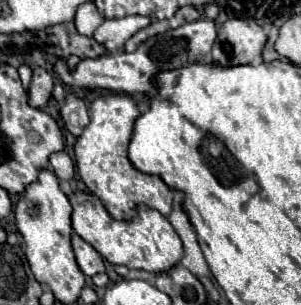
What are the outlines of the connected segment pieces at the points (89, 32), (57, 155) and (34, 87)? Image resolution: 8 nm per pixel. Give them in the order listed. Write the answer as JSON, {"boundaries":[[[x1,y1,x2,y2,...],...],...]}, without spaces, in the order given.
{"boundaries":[[[87,2,87,4,81,4,77,8,77,14,75,14,75,28,79,34,83,36,93,36,93,32,97,30,97,26,103,22,103,16,97,12,95,4,93,2]],[[59,150,59,152,53,152,51,156,51,168,53,172,61,178,61,180,69,180,73,176,73,162,71,158,67,156,67,152]],[[35,68,29,84,29,104,39,110,45,108,51,98,51,90,53,90,53,76,43,68]]]}

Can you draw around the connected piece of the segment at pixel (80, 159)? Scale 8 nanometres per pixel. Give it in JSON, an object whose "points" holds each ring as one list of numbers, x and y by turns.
{"points":[[111,92,97,96,89,106,91,124,83,130,81,138,77,140,79,148,75,144,75,162,77,162,79,178,89,188,89,192,101,200,105,210,115,220,135,218,137,206,141,204,161,212,163,216,169,216,173,204,175,192,159,176,149,176,135,170,127,158,127,144,131,140,133,122,137,116,139,116,139,108,133,102,133,98,111,94]]}

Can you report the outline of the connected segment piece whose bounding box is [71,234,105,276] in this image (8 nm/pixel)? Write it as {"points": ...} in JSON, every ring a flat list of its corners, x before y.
{"points":[[73,234,71,236,71,242,73,242,73,252,75,252,75,258,77,258,77,264,81,268,81,272,85,276,93,276,93,274,99,274,99,272,105,272,105,264,103,264,103,258,97,254,97,250,93,246,89,246,81,236]]}

